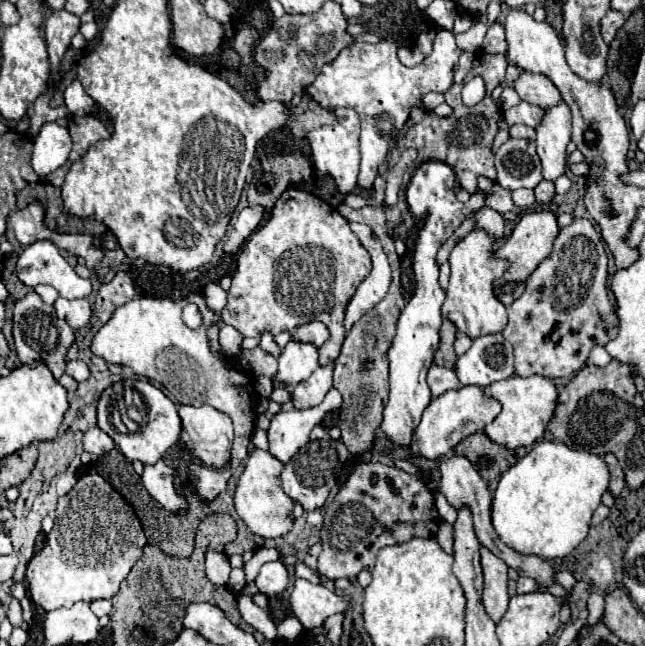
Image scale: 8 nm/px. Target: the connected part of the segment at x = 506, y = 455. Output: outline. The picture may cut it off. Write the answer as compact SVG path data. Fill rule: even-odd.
M484 433L468 435L464 441L460 441L460 445L456 445L454 453L468 457L474 465L480 463L482 477L488 477L490 481L498 479L516 461L514 451L510 453L510 449L504 445L490 441Z

